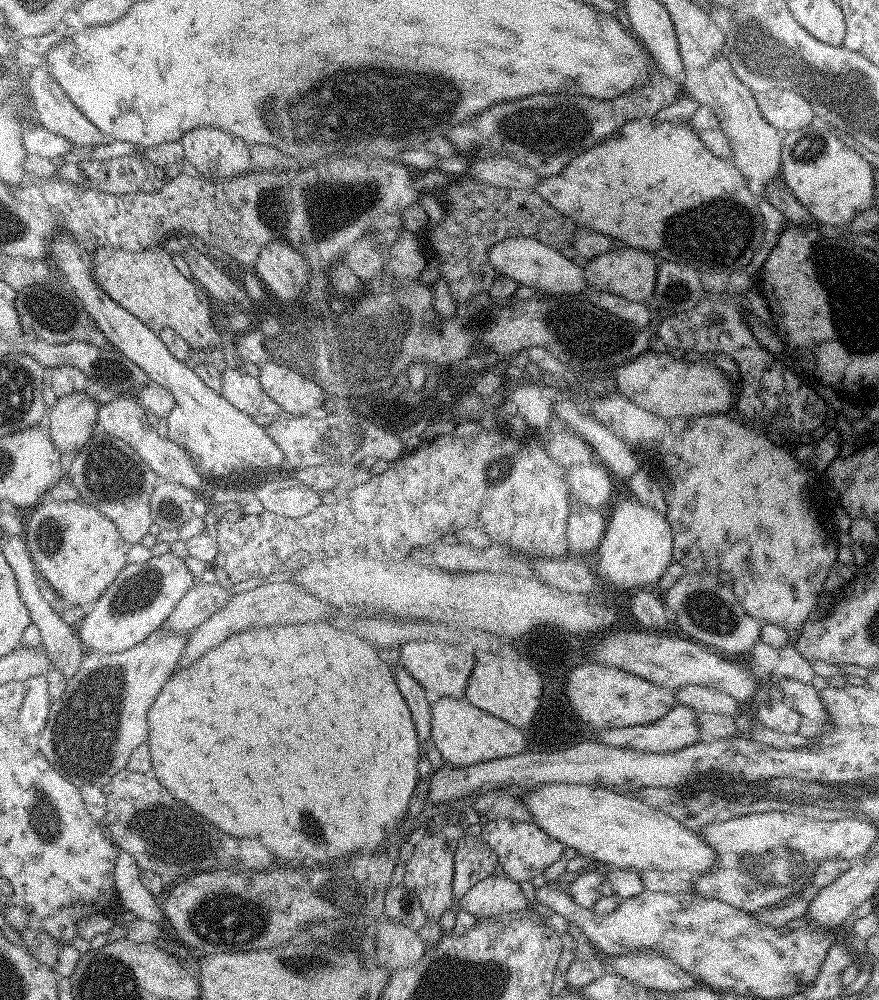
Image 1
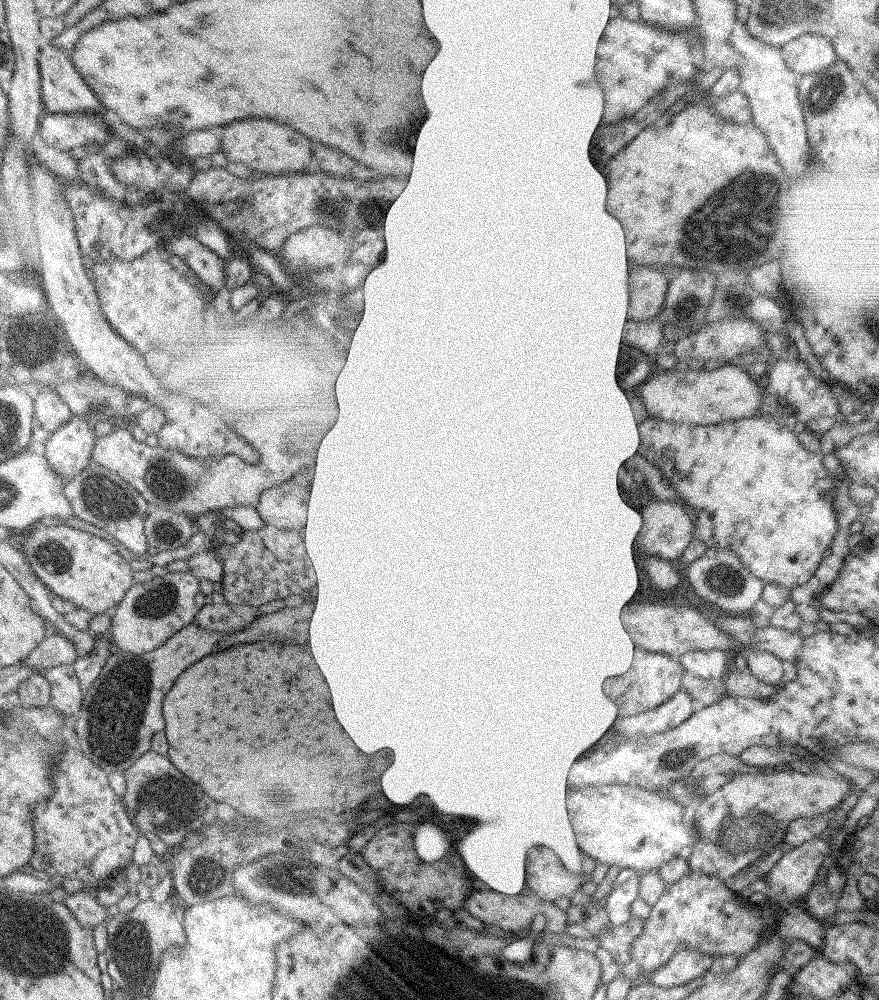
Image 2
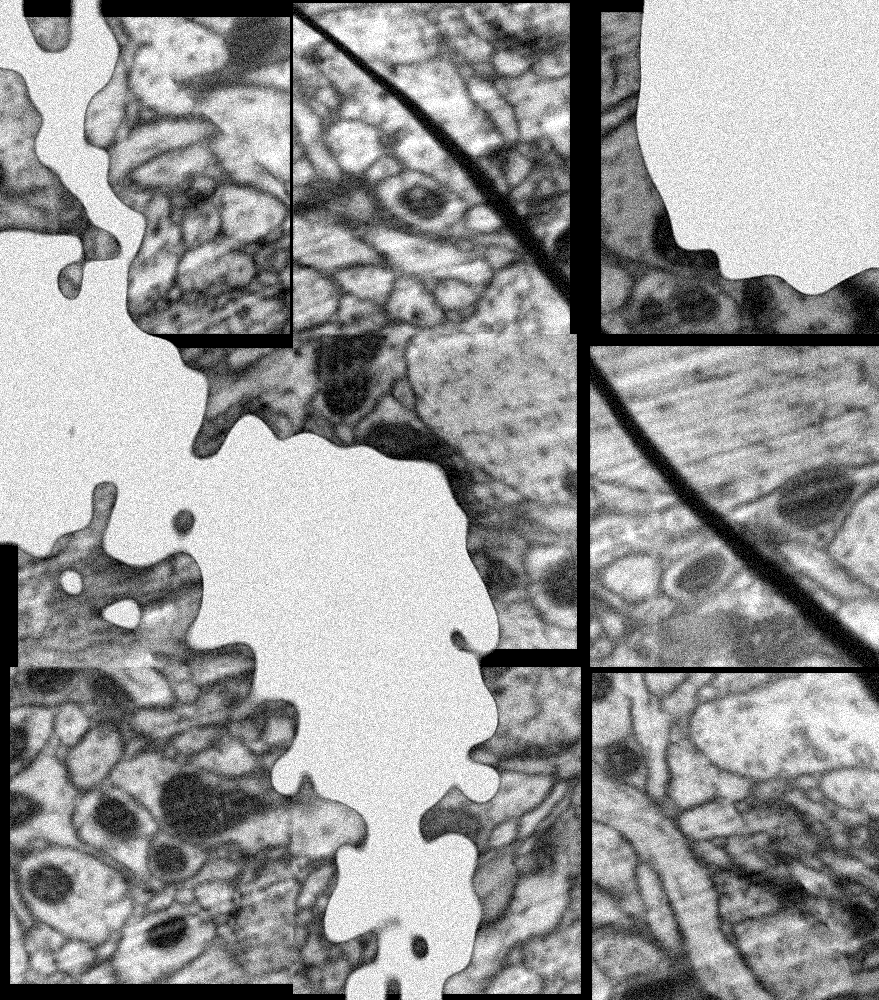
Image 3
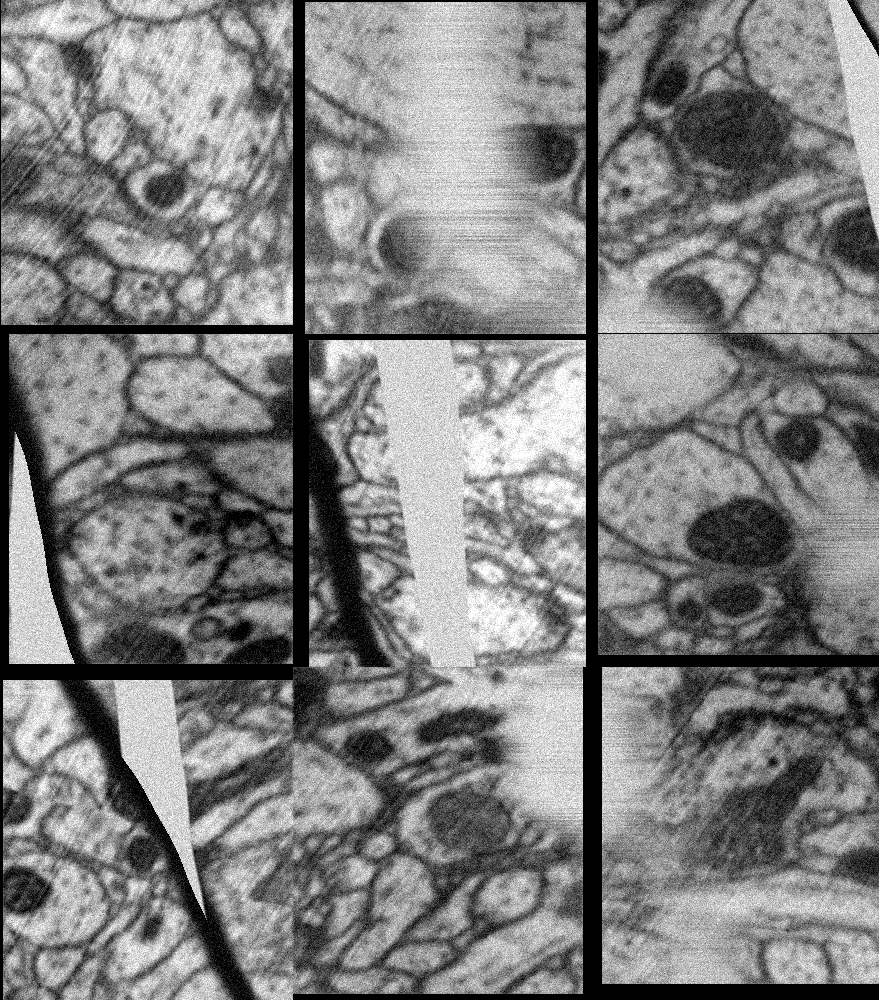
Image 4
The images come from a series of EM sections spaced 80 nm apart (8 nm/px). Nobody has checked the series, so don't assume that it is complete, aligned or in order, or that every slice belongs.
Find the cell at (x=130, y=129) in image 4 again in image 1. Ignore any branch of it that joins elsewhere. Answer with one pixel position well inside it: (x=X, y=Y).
(x=637, y=549)

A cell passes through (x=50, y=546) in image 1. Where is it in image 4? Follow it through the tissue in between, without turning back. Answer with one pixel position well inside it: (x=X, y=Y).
(x=47, y=902)

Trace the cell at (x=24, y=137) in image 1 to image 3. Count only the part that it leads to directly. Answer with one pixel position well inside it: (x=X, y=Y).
(x=726, y=815)

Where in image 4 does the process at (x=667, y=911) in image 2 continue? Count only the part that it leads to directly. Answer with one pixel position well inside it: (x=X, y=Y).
(x=405, y=894)

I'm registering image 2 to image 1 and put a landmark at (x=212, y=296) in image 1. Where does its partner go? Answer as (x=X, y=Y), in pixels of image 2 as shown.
(x=212, y=297)

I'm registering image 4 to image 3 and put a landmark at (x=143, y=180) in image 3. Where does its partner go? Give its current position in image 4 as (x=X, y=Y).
(x=155, y=487)

